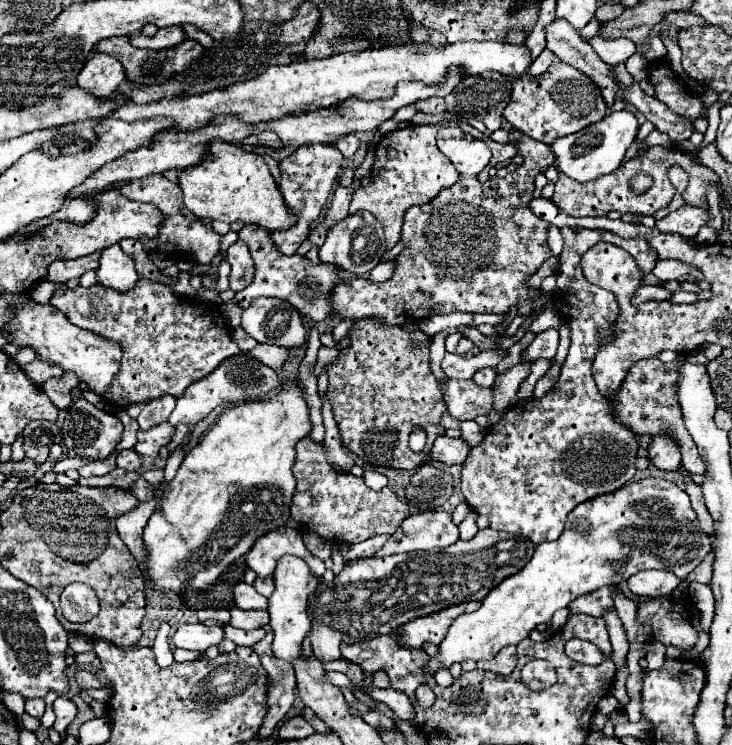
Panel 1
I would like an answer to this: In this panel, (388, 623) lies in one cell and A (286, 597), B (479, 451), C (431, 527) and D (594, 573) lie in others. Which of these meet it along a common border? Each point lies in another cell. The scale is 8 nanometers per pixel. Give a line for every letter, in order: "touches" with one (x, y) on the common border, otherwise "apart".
A: touches (307, 609)
B: touches (514, 534)
C: touches (421, 550)
D: touches (510, 575)

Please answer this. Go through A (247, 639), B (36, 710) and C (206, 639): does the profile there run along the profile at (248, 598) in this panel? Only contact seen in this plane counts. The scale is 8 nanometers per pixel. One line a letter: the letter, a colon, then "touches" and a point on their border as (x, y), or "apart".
A: apart
B: apart
C: apart

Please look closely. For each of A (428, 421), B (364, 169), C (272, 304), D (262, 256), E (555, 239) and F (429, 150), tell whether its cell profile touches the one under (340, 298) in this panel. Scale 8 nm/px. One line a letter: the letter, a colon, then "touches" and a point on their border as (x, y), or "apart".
A: touches (378, 321)
B: apart
C: apart
D: touches (331, 297)
E: touches (547, 241)
F: touches (421, 204)

